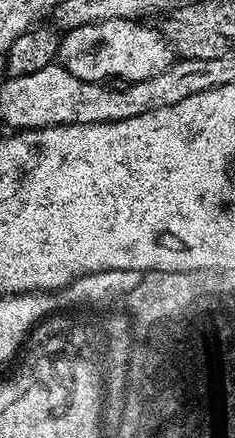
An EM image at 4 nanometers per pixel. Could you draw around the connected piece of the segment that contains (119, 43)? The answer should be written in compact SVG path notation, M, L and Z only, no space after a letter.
M133 19L101 20L82 24L61 37L57 59L79 80L110 82L115 76L120 82L152 79L170 68L176 52L161 31L133 24Z

